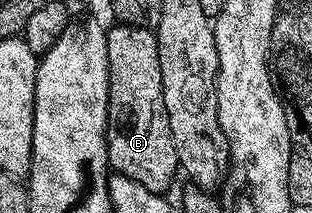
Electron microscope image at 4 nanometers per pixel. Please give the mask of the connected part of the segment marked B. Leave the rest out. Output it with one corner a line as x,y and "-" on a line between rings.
143,25
113,26
108,29
108,164
115,172
126,175
126,179
142,183
146,191
164,195
178,174
180,160
162,99
164,88
156,34

